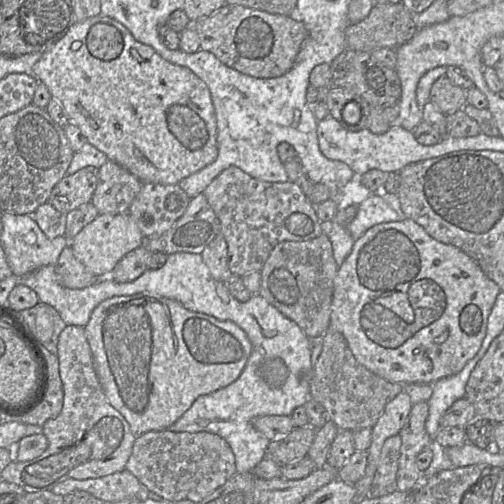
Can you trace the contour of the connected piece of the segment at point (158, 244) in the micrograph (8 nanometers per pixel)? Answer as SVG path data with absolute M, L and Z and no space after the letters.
M199 194L191 198L184 214L170 229L158 236L144 237L141 247L167 255L178 252L201 254L220 233L219 219L205 196Z

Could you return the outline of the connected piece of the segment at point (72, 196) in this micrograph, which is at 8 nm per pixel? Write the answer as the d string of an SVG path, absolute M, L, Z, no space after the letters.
M84 167L71 175L65 175L52 189L48 203L67 214L91 201L99 180L99 170Z

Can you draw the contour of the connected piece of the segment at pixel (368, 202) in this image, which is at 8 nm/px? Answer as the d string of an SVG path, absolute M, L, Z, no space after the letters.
M372 194L362 203L356 216L348 224L347 229L356 241L371 227L385 222L405 220L403 214L399 214L391 208L378 194Z

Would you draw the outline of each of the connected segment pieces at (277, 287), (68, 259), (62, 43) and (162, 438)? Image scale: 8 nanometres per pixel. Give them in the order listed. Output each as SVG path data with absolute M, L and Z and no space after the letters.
M326 234L307 241L284 241L274 247L260 270L258 295L295 322L308 338L322 337L330 327L337 271L332 244Z
M69 245L61 252L55 271L61 283L73 289L85 288L100 280L75 257Z
M97 15L74 24L55 44L42 52L41 58L33 66L33 71L39 83L48 88L52 98L62 104L69 123L79 127L88 143L105 153L110 161L128 170L142 183L177 184L217 158L216 114L208 86L189 68L165 60L151 46L137 41L123 24L113 18Z
M149 431L136 437L125 469L132 473L149 491L168 503L190 500L199 503L236 474L235 457L228 443L209 432Z

